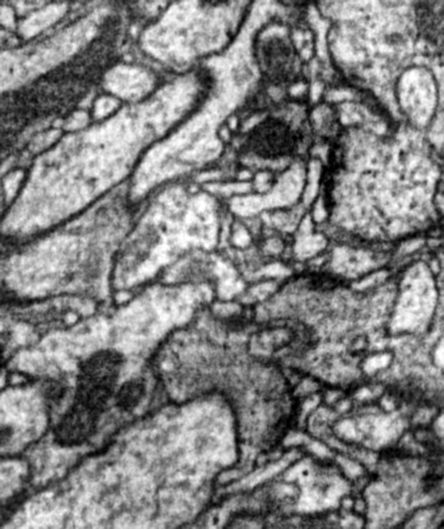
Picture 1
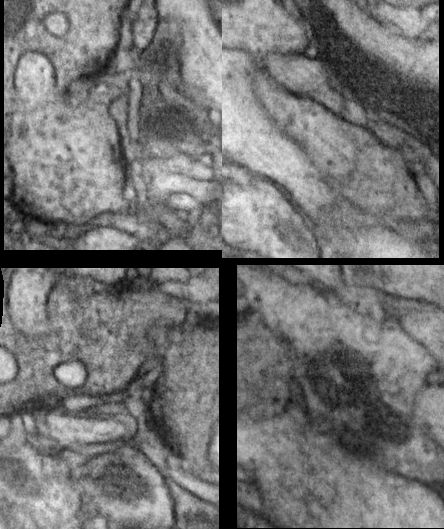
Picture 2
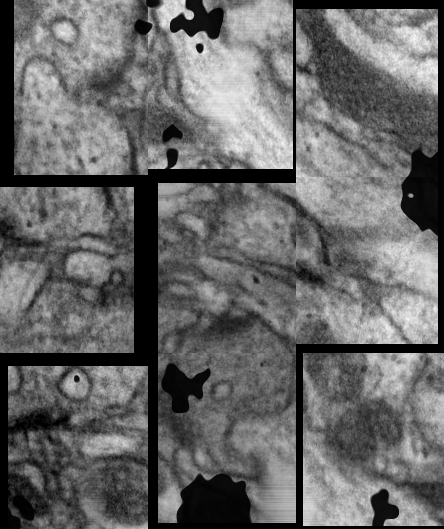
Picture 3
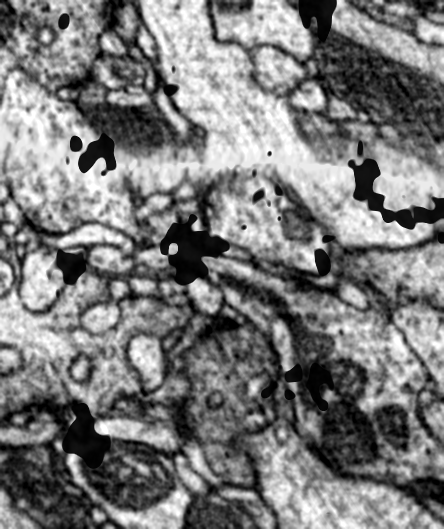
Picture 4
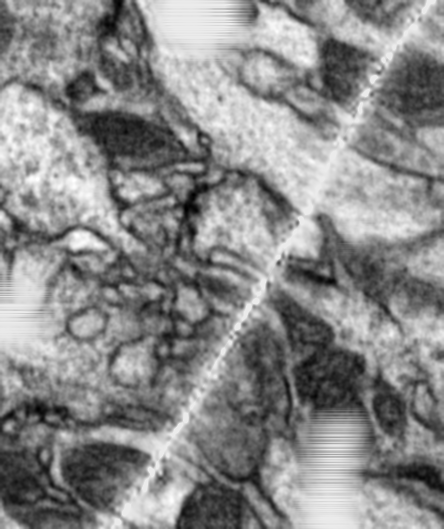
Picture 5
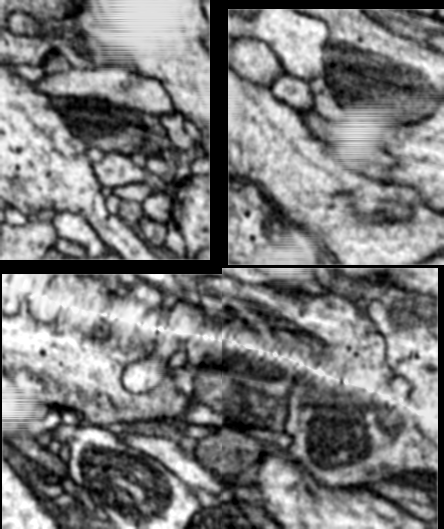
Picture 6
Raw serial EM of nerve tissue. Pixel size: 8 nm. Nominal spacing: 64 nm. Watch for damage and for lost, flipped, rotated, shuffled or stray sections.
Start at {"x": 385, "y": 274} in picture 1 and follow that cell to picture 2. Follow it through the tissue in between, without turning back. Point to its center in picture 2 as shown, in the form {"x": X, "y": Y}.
{"x": 86, "y": 287}

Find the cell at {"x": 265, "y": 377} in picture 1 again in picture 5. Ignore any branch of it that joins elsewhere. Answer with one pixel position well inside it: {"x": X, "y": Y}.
{"x": 230, "y": 432}

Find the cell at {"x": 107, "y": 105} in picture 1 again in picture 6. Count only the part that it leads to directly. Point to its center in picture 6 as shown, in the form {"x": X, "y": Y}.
{"x": 300, "y": 94}

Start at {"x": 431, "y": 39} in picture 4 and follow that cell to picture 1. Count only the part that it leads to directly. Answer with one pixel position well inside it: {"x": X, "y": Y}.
{"x": 28, "y": 28}

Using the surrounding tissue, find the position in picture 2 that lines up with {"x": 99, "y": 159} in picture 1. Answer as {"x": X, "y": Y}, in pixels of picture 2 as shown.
{"x": 339, "y": 156}

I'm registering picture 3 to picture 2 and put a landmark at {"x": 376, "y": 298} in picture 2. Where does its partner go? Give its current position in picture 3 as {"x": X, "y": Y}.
{"x": 359, "y": 286}

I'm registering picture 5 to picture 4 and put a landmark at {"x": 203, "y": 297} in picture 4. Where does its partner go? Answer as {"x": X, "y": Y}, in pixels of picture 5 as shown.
{"x": 192, "y": 304}

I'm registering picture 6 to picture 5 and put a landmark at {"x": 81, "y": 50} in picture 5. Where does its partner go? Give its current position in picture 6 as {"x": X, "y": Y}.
{"x": 54, "y": 28}

